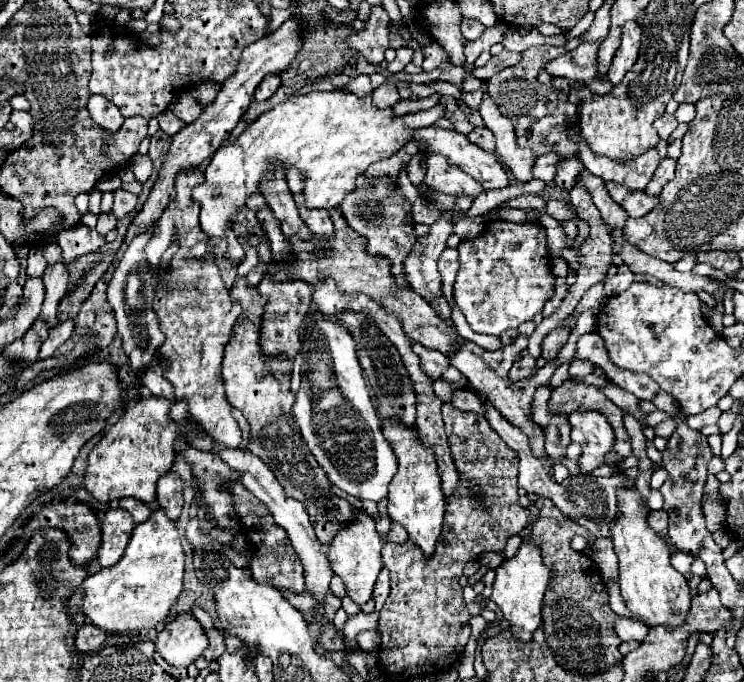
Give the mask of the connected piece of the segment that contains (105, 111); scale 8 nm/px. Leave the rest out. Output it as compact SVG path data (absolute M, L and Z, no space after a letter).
M100 94L90 96L88 112L92 114L92 118L98 126L102 126L104 130L110 130L110 132L116 132L116 128L120 128L120 124L124 122L124 116L120 114L120 110L106 96L100 96Z

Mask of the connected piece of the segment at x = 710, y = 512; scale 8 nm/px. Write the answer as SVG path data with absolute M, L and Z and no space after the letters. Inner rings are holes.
M708 474L706 488L704 488L704 500L702 500L702 504L704 504L702 510L704 510L704 518L706 518L706 528L710 532L716 532L718 528L724 526L726 508L724 508L724 502L720 500L718 486L720 486L720 482L716 480L716 476Z

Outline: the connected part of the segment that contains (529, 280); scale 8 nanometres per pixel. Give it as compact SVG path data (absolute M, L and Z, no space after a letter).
M490 220L480 236L462 240L458 252L460 270L454 282L454 298L474 332L500 336L508 328L518 328L540 314L554 294L558 278L552 274L546 230L538 224Z

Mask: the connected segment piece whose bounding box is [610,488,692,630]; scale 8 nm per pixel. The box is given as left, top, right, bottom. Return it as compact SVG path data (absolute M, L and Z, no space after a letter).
M620 488L620 520L610 526L610 534L612 534L610 538L614 542L614 550L616 550L618 560L620 560L620 594L624 598L628 610L632 612L632 616L638 618L640 622L644 622L648 628L664 626L666 630L676 630L676 628L686 626L686 616L688 616L690 600L692 600L688 580L684 578L684 574L680 574L672 568L668 542L648 528L646 508L640 502L638 490Z

